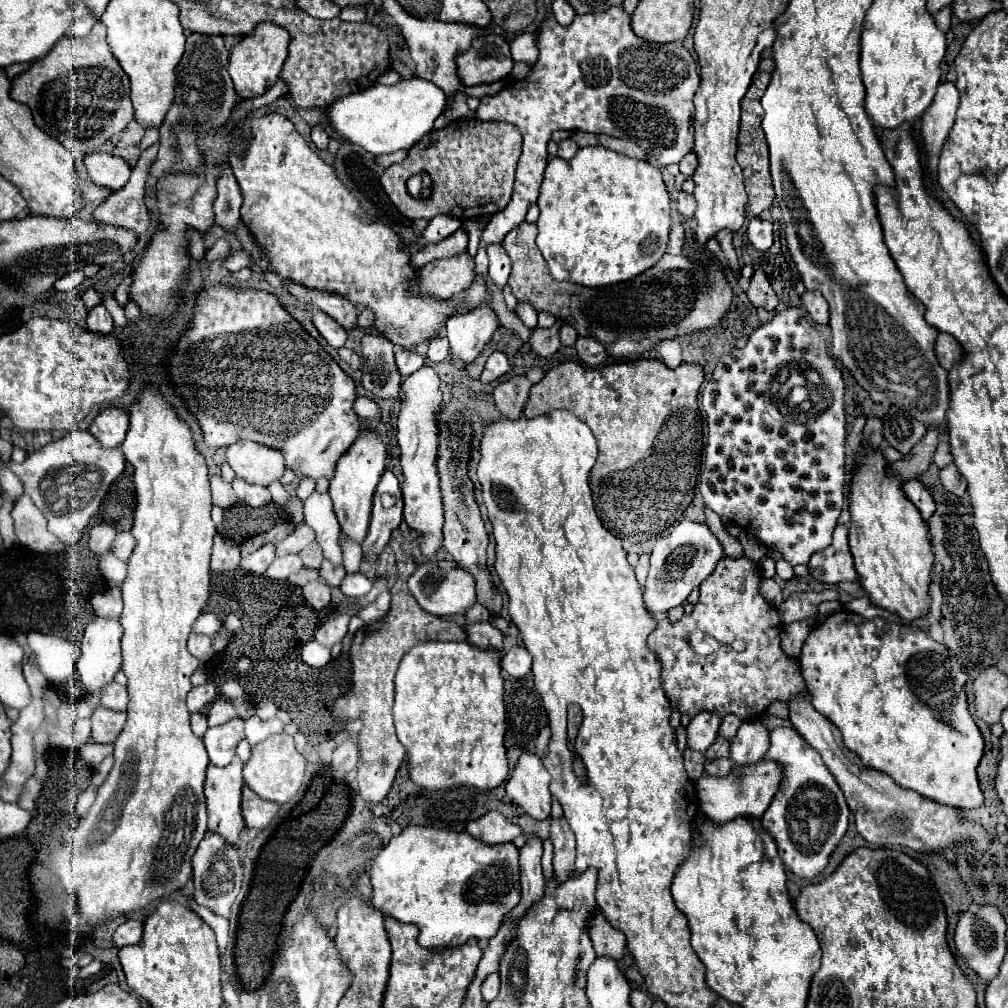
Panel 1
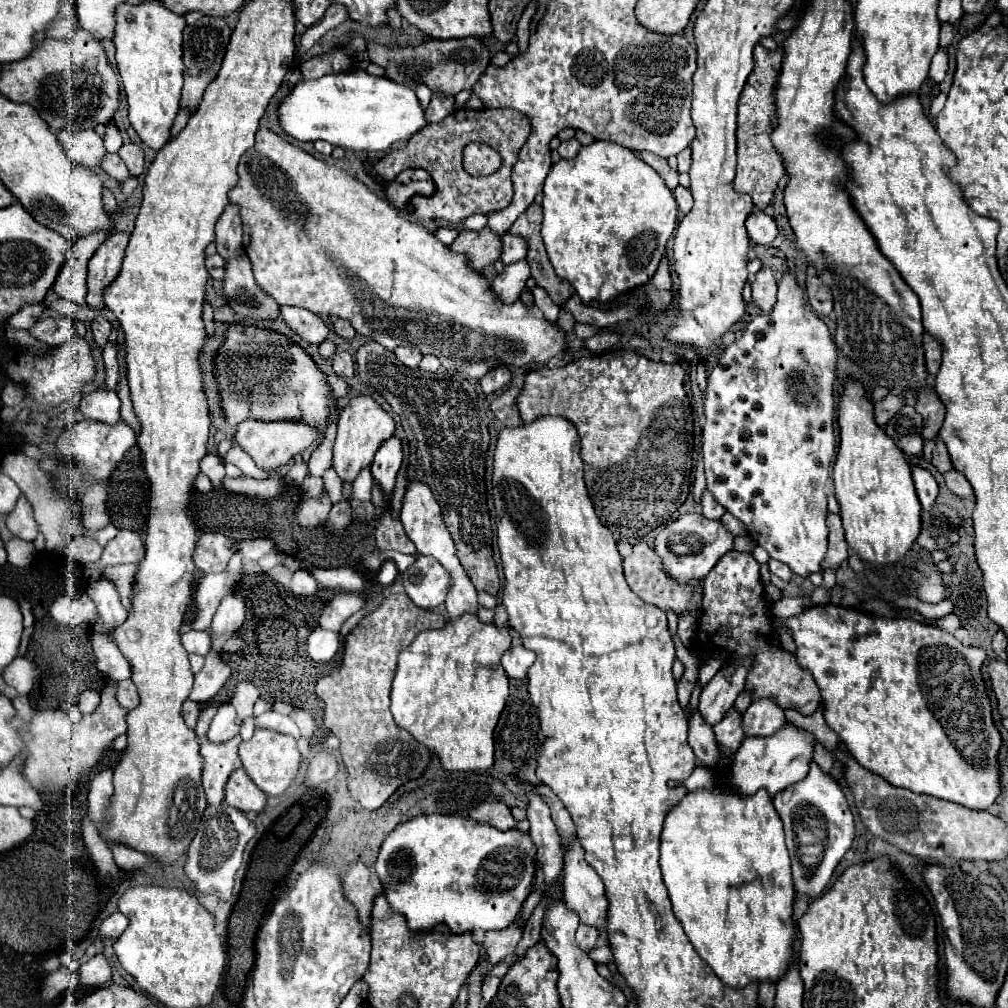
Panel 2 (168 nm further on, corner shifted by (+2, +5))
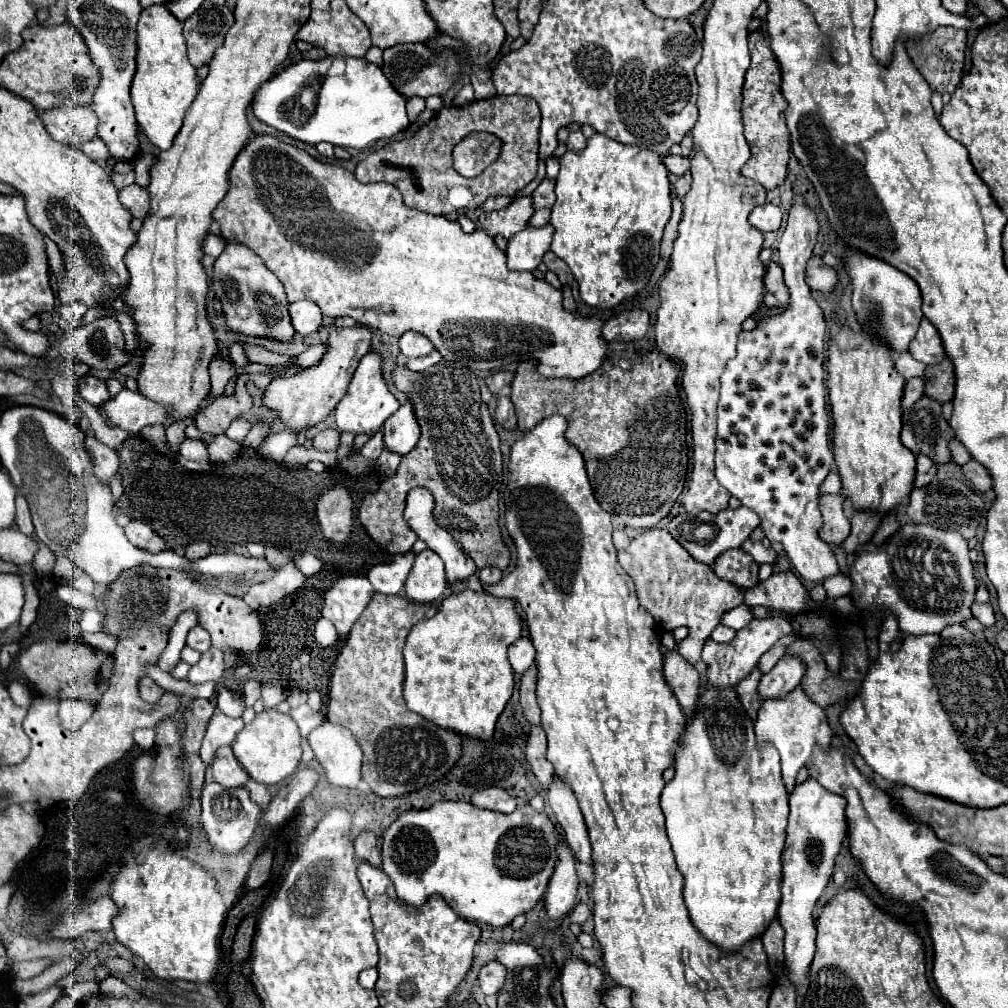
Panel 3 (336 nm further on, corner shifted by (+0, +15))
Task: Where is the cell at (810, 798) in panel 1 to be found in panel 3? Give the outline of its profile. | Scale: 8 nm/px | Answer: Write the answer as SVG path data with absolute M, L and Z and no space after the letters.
M807 778L803 784L797 784L789 794L789 826L787 842L783 850L783 884L781 884L781 906L777 920L785 930L785 970L793 986L801 986L807 978L809 964L815 956L815 926L813 910L815 902L827 886L835 858L841 852L843 840L847 838L847 800L835 792L823 788L817 780Z

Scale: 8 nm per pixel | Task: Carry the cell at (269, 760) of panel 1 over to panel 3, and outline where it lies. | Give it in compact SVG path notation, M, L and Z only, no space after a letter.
M263 710L257 718L247 724L237 738L233 740L233 752L241 766L249 772L255 782L261 784L277 784L291 776L301 760L301 734L297 724L289 718L289 714L281 714L275 710Z

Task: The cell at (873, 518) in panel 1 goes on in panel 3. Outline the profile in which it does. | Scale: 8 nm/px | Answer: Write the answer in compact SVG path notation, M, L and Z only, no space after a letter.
M841 328L831 338L827 356L827 388L833 416L833 454L843 494L853 510L889 516L911 494L915 480L915 454L901 440L901 394L905 380L897 374L893 358L875 338Z

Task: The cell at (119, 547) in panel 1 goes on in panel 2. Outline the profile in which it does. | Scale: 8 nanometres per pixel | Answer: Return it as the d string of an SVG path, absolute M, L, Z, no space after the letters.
M121 530L111 542L107 542L98 562L84 565L83 576L90 581L97 580L101 572L109 566L139 564L143 558L145 558L143 538L133 530Z

